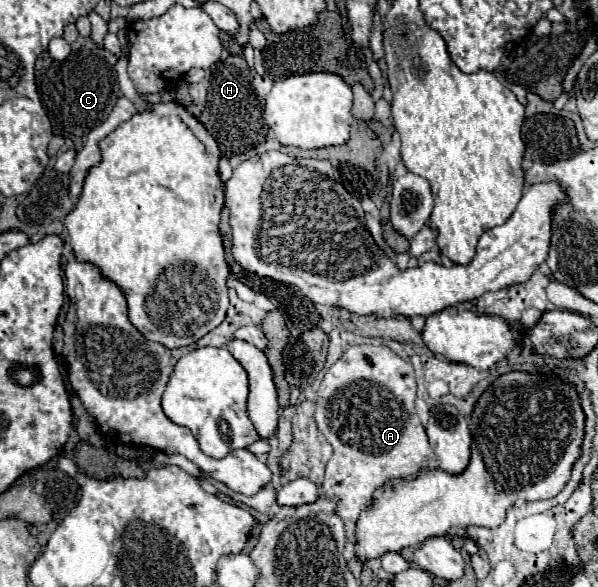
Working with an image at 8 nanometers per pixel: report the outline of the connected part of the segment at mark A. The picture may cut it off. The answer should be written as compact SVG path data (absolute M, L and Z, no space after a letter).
M352 346L342 358L326 372L316 400L316 426L328 438L334 448L334 456L326 466L326 478L322 482L322 496L334 496L340 500L336 512L344 520L346 536L354 542L354 526L358 514L370 504L372 492L390 478L414 478L424 468L438 468L436 454L432 452L424 426L414 410L416 400L416 374L412 364L402 360L388 346Z

